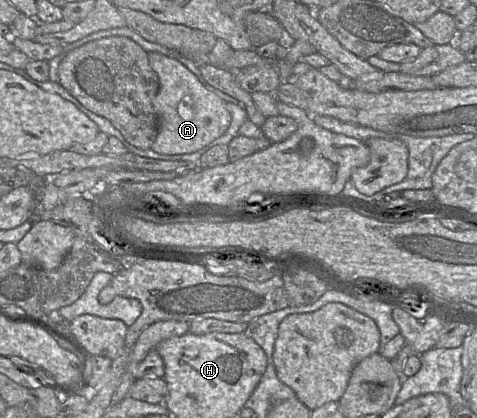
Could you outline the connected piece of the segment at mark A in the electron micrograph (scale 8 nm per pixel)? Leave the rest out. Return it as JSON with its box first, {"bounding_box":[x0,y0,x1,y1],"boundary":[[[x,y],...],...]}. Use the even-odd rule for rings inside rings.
{"bounding_box":[148,52,231,155],"boundary":[[[156,52],[148,53],[148,58],[160,83],[159,91],[153,99],[158,118],[158,134],[151,149],[165,155],[190,154],[221,137],[231,123],[227,103],[208,90],[199,78],[176,58]]]}

